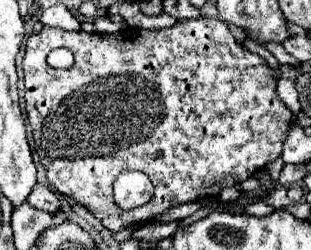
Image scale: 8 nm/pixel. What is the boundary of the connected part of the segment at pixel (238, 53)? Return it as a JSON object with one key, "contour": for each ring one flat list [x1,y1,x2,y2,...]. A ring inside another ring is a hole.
{"contour":[[200,17,196,21,178,21,174,27,158,29,158,31,128,27,124,31,112,33,112,35,98,35,98,33,90,35,86,31,64,31,64,29,44,27,40,33,30,35,30,39,26,41,26,55,24,55,22,67,24,67,24,85,26,85,26,95,24,95,26,113,28,113,28,121,32,125,36,151,38,151,40,163,46,167,46,177,48,177,50,185,56,187,60,193,70,195,72,199,82,203,110,231,120,231,132,221,152,219,152,217,164,213,166,209,182,205,182,203,198,201,198,199,204,199,204,197,216,197,224,187,234,187,234,185,242,183,244,179,252,177,254,171,264,169,276,157,280,157,280,153,282,153,282,131,286,131,286,123,292,121,292,111,282,101,278,101,274,71,268,67,266,61,262,61,260,55,254,55,254,53,246,51,232,37,232,33,228,31,228,25,220,19],[58,47,66,47,74,53,74,65,70,69,52,69,46,63,48,53,58,49],[124,169,138,169,138,171,142,171,150,177,150,181,154,185,154,197,148,203,148,207,138,207,138,209,124,211,114,203,112,183,120,175,120,171,124,171]]}

